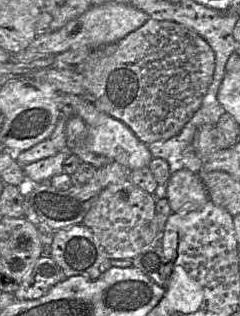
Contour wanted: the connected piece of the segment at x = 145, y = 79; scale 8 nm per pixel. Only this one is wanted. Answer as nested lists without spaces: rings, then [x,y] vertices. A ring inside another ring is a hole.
[[[149,19],[123,39],[94,49],[84,61],[81,78],[85,91],[93,95],[105,114],[125,123],[145,143],[176,136],[202,105],[215,72],[215,53],[207,41],[172,21]]]

